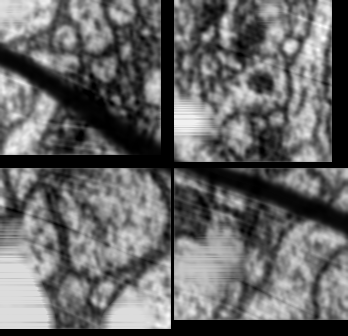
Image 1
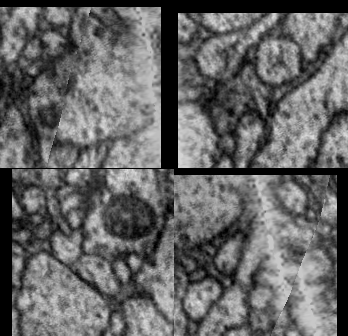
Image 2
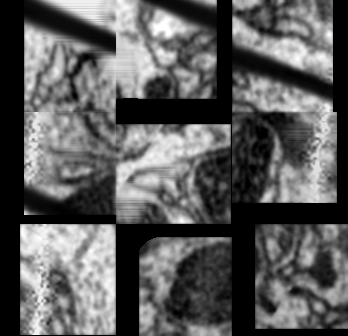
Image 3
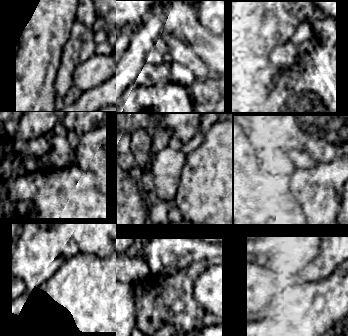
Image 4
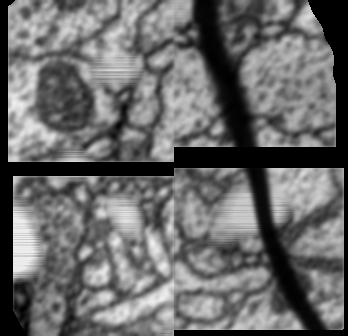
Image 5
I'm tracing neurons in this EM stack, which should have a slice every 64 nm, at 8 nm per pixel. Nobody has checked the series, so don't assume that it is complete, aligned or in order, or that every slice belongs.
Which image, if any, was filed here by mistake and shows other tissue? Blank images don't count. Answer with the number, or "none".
3

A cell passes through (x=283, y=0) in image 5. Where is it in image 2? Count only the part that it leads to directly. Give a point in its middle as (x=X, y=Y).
(x=252, y=130)

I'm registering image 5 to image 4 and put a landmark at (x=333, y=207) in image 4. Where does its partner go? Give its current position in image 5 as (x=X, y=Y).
(x=106, y=22)

